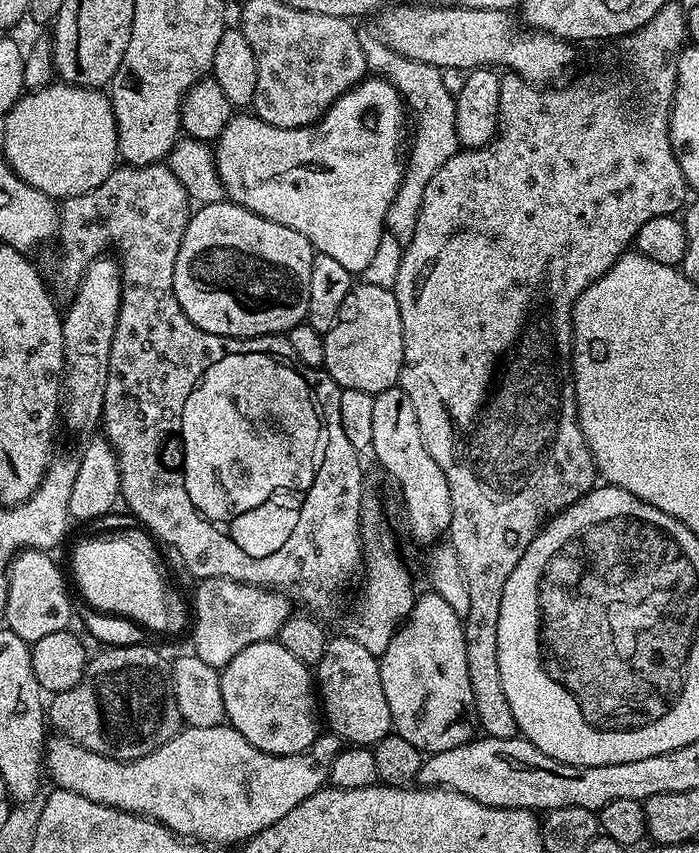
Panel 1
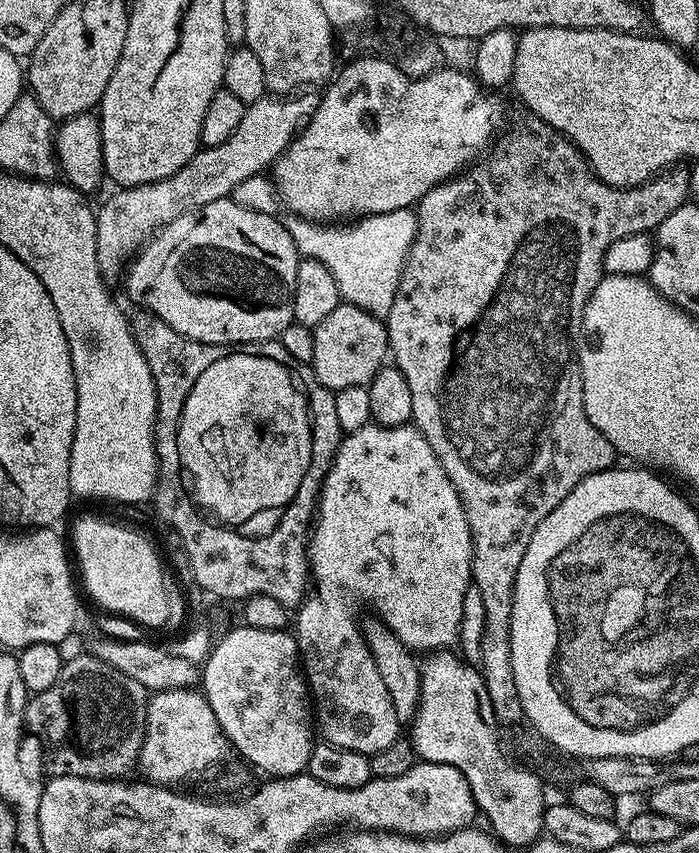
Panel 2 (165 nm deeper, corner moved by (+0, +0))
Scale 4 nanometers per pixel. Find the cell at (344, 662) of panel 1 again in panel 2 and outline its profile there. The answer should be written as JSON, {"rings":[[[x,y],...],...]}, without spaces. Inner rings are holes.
{"rings":[[[370,422],[362,430],[349,432],[341,439],[336,456],[328,472],[324,476],[324,484],[320,487],[320,499],[316,502],[314,523],[310,528],[308,537],[308,571],[310,573],[310,591],[305,595],[303,604],[294,612],[294,635],[296,647],[300,649],[300,663],[305,680],[308,681],[308,690],[314,709],[314,724],[325,741],[339,748],[373,754],[386,749],[395,742],[402,732],[402,725],[396,720],[394,702],[390,702],[390,694],[382,682],[382,674],[378,674],[378,666],[374,666],[372,651],[364,641],[361,621],[356,621],[356,611],[360,604],[372,604],[377,617],[383,620],[397,636],[409,638],[416,632],[412,623],[416,620],[416,608],[423,604],[432,604],[432,636],[436,640],[445,640],[445,645],[452,646],[460,639],[462,626],[462,602],[466,599],[466,590],[473,587],[472,582],[472,535],[470,522],[466,518],[466,510],[460,501],[458,490],[450,482],[446,470],[442,470],[442,462],[430,450],[430,442],[411,423],[399,424],[393,428],[383,428],[381,424]]]}

